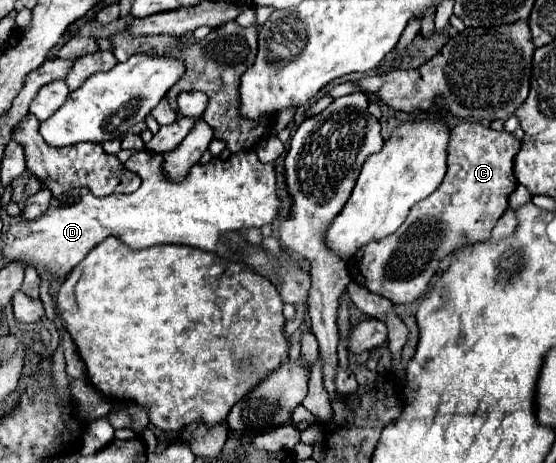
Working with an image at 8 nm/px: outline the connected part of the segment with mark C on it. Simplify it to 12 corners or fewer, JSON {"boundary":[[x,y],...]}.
{"boundary":[[470,121],[440,187],[348,261],[394,305],[438,263],[490,239],[520,141]]}

